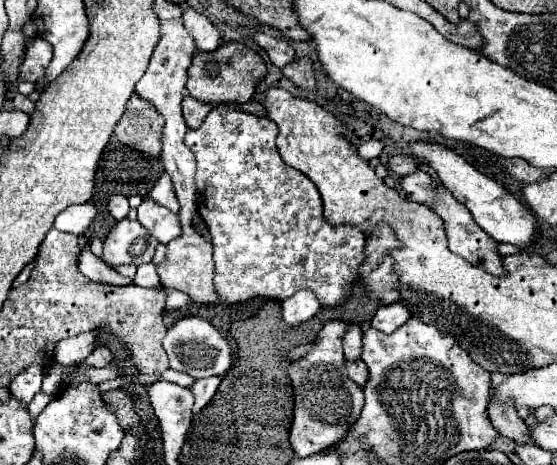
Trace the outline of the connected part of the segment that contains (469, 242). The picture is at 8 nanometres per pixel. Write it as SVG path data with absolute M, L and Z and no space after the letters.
M418 169L418 171L414 171L412 175L402 177L400 187L402 187L402 193L404 193L408 199L418 201L418 203L422 203L422 205L428 205L434 213L438 213L438 215L444 219L446 235L448 235L448 239L450 239L450 249L454 251L454 255L464 257L464 259L470 261L472 265L478 265L478 267L486 269L488 273L492 273L492 275L496 275L496 277L508 275L506 269L502 267L502 255L500 255L498 249L496 249L498 243L496 243L492 237L488 237L488 235L474 223L470 211L468 211L462 203L458 203L458 201L456 201L440 183L436 183L426 171L420 171L420 169Z

